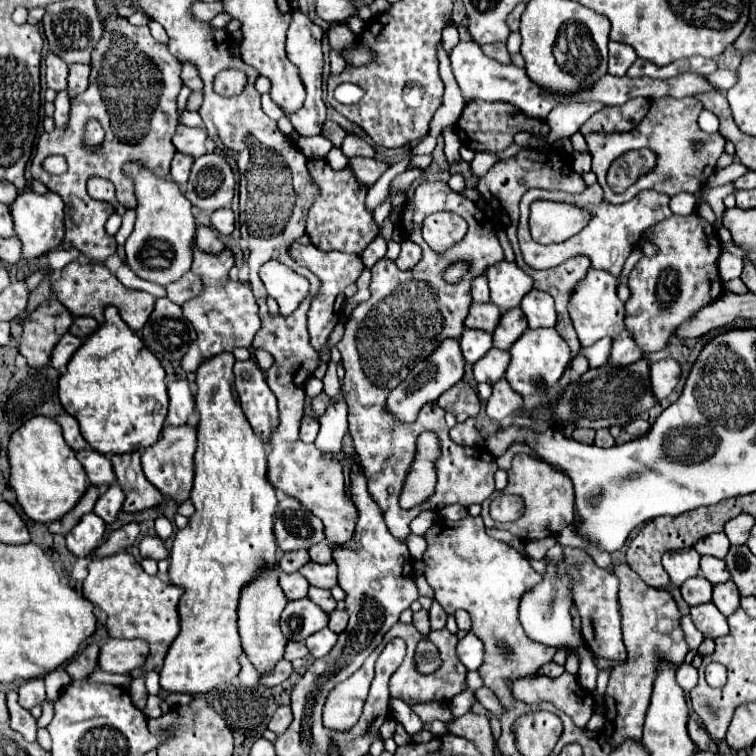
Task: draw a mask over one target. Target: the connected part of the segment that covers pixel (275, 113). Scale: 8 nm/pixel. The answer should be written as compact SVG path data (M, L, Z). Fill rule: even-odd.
M263 94L261 96L261 102L263 102L263 110L265 110L265 114L269 116L269 118L273 118L273 120L279 120L285 112L277 106L277 104L273 104L271 102L271 98L269 98L269 94Z

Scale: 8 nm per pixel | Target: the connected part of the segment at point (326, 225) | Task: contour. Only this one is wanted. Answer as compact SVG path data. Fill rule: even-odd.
M311 160L309 170L313 174L313 180L321 188L321 196L309 210L307 236L319 250L361 254L367 248L367 244L375 240L375 232L379 230L373 220L373 214L365 210L367 188L355 180L349 168L341 172L333 172L325 160Z

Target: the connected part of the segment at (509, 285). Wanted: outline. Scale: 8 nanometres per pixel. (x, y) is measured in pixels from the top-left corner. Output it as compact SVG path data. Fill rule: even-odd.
M497 262L487 270L485 276L491 288L491 302L497 304L501 312L517 308L523 296L533 288L533 278L515 262Z

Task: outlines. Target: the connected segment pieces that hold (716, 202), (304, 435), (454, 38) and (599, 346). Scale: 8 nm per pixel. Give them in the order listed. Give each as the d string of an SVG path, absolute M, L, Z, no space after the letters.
M725 184L725 186L705 186L699 194L701 194L701 200L703 202L707 202L711 208L713 208L713 212L717 214L717 218L719 218L719 222L721 222L721 214L725 212L725 206L723 206L723 198L727 196L727 194L731 194L731 192L735 192L735 188L733 188L733 184Z
M303 418L303 422L301 422L301 440L305 442L305 444L311 444L311 442L315 442L315 438L317 438L317 432L319 432L319 422L317 422L317 418Z
M451 20L451 24L443 28L443 46L445 46L447 52L451 52L451 48L453 48L457 42L459 42L459 30L457 30L455 22Z
M601 338L599 342L595 342L593 346L589 348L583 348L581 352L587 356L587 360L591 362L591 368L599 368L603 364L609 362L609 356L611 356L611 338Z

